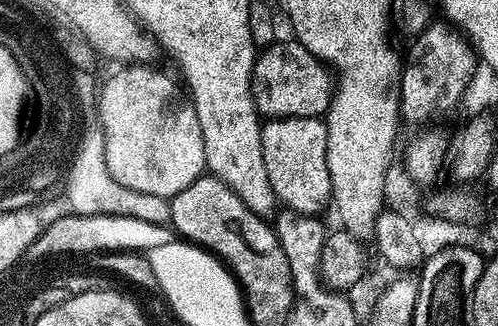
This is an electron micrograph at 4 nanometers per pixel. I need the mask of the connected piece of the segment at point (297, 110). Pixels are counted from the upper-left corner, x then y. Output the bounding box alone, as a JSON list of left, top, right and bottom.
[250,41,332,119]

